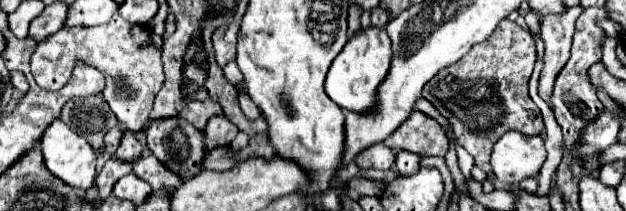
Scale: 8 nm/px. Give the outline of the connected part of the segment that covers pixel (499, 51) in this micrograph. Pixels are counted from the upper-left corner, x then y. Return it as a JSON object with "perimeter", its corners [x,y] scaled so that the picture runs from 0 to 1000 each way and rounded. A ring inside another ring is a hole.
{"perimeter":[[[807,85],[797,104],[794,142],[775,199],[756,218],[736,294],[704,332],[698,370],[688,370],[688,389],[679,398],[676,464],[717,569],[730,682],[740,692],[775,815],[784,815],[781,739],[788,682],[810,616],[819,607],[842,645],[858,645],[871,616],[864,521],[845,464],[845,370],[851,351],[855,275],[848,152]]]}

